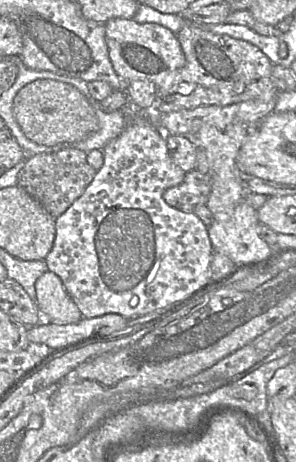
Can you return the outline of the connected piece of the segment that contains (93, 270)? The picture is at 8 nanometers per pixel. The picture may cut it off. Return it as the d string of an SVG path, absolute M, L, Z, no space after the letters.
M130 103L131 113L124 130L103 148L104 162L96 171L92 182L87 186L83 194L59 217L55 219L55 239L52 249L45 257L49 271L58 275L63 286L72 300L79 308L84 318L99 317L104 314L120 314L128 320L138 318L158 309L165 309L158 315L162 315L194 292L201 289L211 281L210 262L214 252L206 226L193 212L186 212L170 206L163 198L163 193L170 187L181 184L187 172L179 168L171 159L166 134L153 125L144 115L137 112Z

